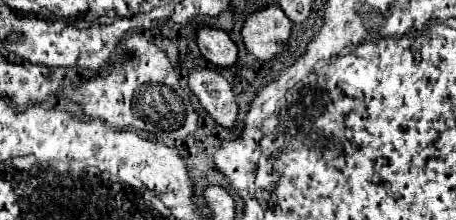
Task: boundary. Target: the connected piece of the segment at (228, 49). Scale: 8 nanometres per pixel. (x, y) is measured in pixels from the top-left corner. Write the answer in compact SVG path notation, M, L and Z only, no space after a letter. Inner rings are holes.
M203 27L197 31L197 45L203 57L215 67L231 67L237 63L237 45L221 29Z

